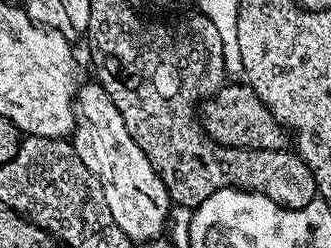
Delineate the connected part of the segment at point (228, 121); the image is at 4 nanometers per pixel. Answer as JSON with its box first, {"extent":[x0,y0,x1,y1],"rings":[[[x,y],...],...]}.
{"extent":[201,83,289,151],"rings":[[[231,83],[219,88],[201,103],[203,132],[222,147],[236,147],[246,151],[285,151],[289,147],[289,132],[273,117],[273,113],[257,97],[250,85]]]}

